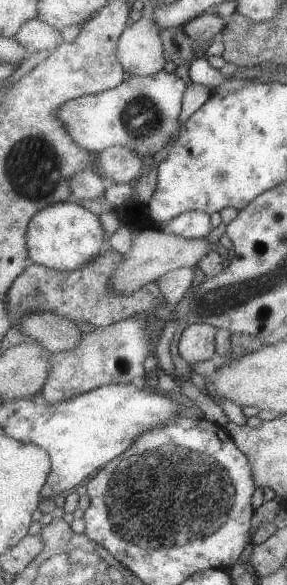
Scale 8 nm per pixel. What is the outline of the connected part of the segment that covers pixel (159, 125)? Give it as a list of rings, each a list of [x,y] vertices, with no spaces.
[[[163,69],[155,76],[130,77],[117,88],[68,100],[68,103],[62,104],[56,110],[56,116],[62,121],[71,138],[88,151],[100,154],[115,145],[123,145],[135,149],[141,156],[149,153],[154,155],[176,134],[187,86],[185,80],[179,78],[175,71],[167,72]]]

